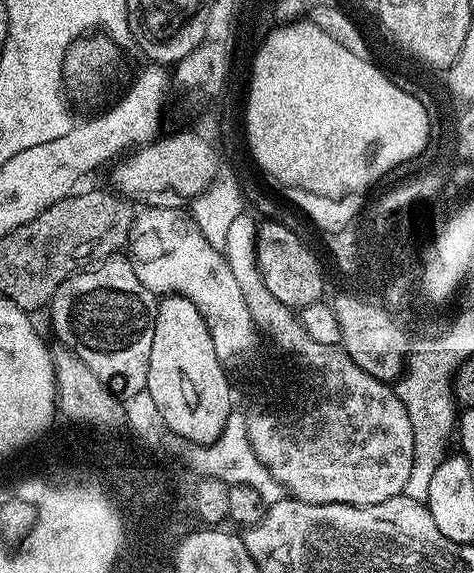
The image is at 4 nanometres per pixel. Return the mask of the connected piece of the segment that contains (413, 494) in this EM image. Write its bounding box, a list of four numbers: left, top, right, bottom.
[394,364,456,501]

